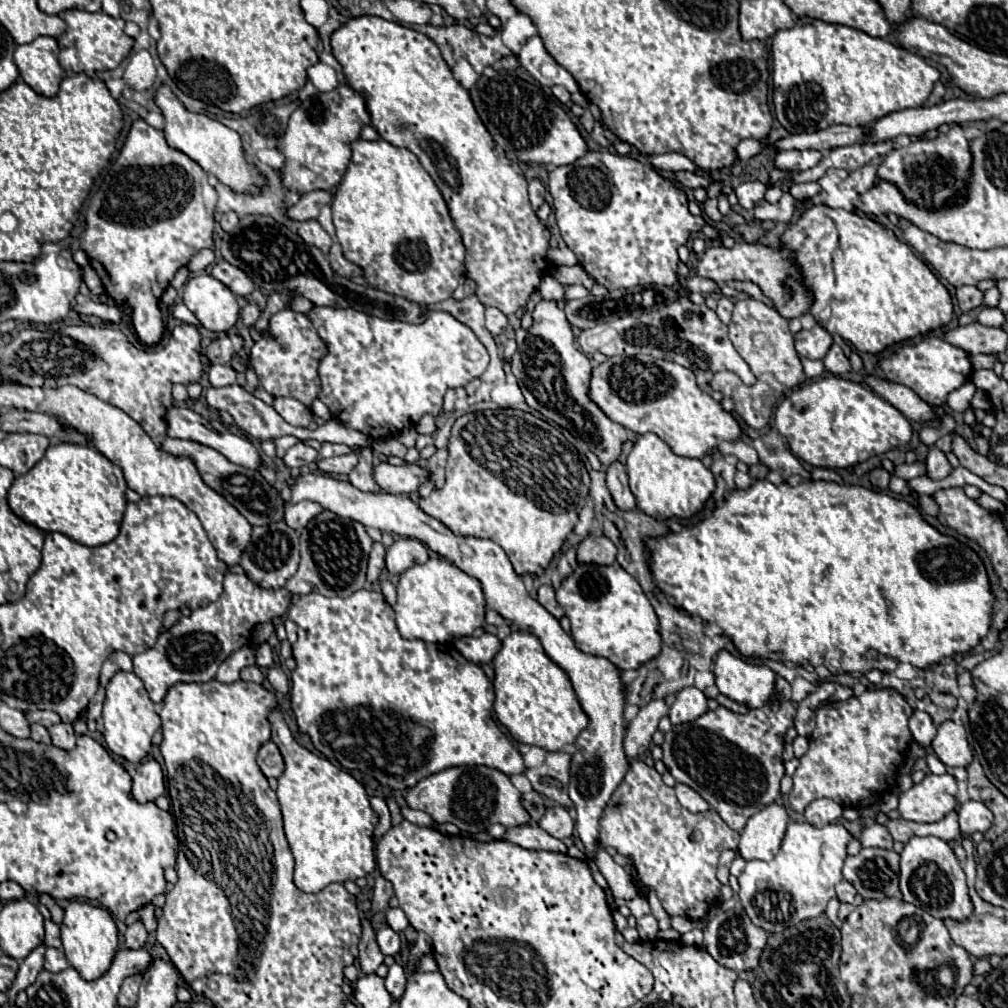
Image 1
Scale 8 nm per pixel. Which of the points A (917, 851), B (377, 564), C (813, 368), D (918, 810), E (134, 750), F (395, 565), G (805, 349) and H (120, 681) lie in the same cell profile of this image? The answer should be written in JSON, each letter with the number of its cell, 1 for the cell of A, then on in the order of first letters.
{"A":1,"B":2,"C":3,"D":4,"E":5,"F":6,"G":7,"H":5}

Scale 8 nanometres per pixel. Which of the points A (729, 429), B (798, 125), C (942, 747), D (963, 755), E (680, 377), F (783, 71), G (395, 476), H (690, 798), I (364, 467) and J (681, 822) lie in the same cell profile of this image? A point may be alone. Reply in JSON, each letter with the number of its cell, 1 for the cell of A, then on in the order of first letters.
{"A":1,"B":2,"C":3,"D":3,"E":1,"F":2,"G":4,"H":5,"I":6,"J":7}

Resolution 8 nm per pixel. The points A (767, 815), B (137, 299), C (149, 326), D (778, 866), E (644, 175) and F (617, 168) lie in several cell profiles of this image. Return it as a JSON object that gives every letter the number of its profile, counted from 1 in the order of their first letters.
{"A":1,"B":2,"C":2,"D":3,"E":4,"F":4}

